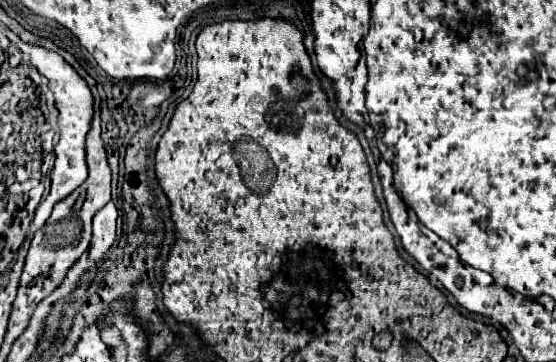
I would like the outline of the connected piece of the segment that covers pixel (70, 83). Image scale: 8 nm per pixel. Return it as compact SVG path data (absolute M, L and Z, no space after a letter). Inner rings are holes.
M22 44L18 46L24 54L30 56L32 66L48 78L48 88L54 92L54 106L58 110L58 130L60 130L60 140L54 146L54 154L56 154L56 162L54 168L48 174L50 178L50 192L44 200L50 200L52 206L60 200L64 200L68 194L72 194L84 180L88 177L88 167L86 164L86 152L84 150L86 134L90 129L90 118L93 117L94 98L91 90L76 70L64 62L62 56L58 56L56 52L50 52L46 48L40 46L30 46L30 44Z

